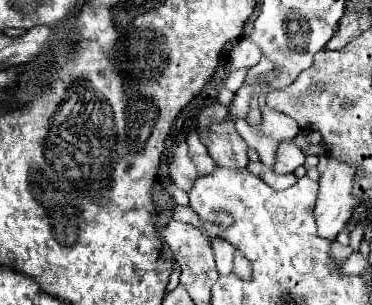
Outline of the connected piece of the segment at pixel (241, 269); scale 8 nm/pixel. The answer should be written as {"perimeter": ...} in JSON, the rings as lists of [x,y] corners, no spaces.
{"perimeter":[[[238,253],[234,257],[234,273],[240,275],[242,279],[250,279],[250,263],[244,257],[240,257]]]}

